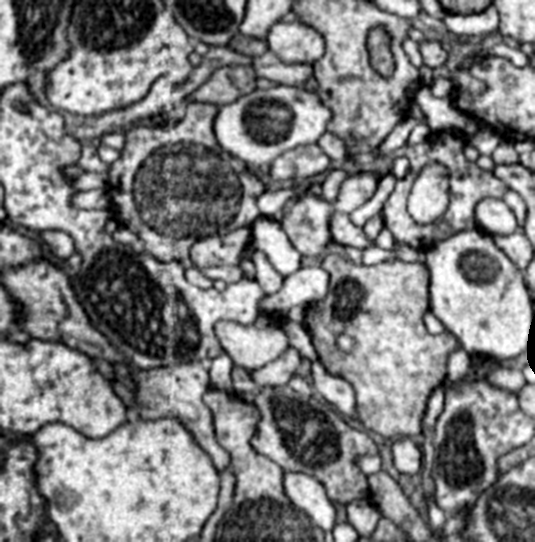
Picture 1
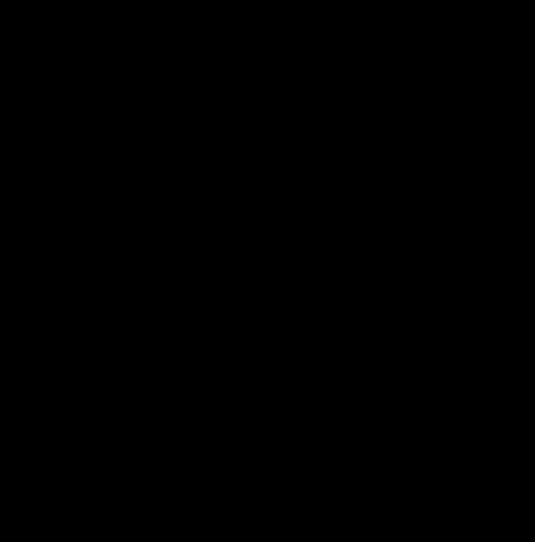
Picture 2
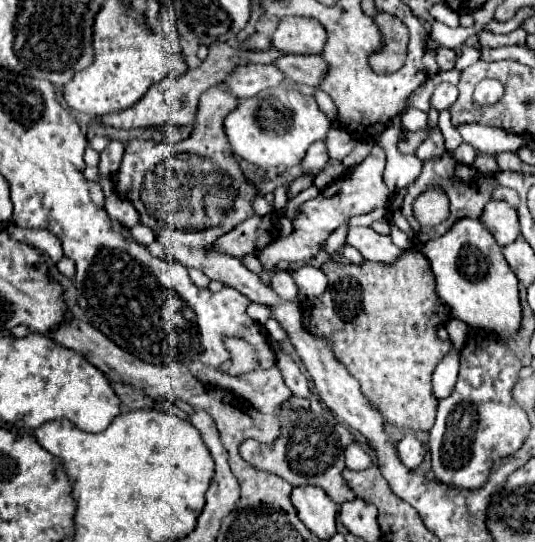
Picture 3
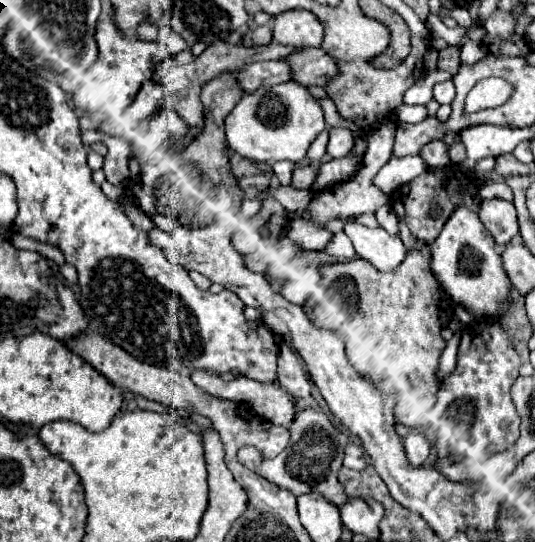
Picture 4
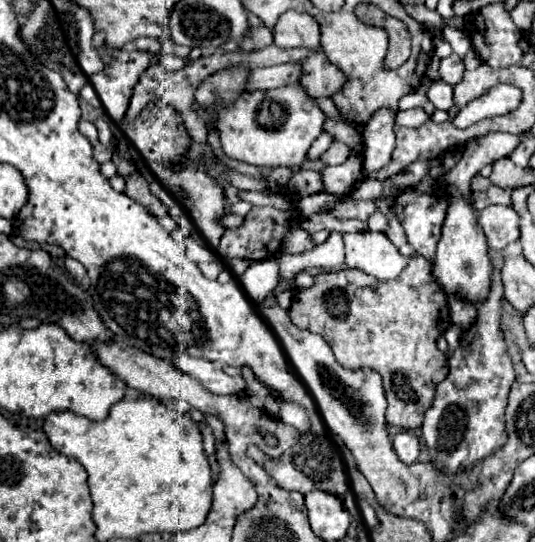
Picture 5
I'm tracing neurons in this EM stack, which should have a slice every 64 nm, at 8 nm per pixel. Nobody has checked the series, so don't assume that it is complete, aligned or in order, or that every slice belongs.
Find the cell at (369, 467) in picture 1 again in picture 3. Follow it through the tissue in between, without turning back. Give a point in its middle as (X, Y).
(358, 459)

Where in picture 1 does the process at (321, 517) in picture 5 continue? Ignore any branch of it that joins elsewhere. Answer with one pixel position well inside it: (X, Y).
(309, 493)

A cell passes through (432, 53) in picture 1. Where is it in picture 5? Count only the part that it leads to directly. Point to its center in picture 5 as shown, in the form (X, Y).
(451, 69)

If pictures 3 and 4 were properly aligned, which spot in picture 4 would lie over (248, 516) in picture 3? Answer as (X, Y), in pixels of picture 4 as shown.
(251, 519)

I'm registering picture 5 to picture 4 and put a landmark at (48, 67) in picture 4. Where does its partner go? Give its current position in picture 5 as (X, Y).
(51, 62)

